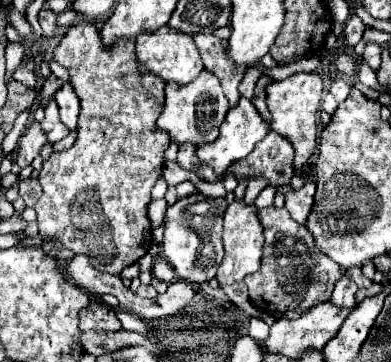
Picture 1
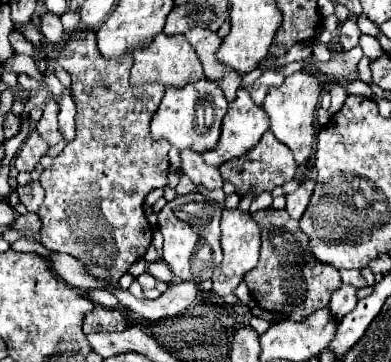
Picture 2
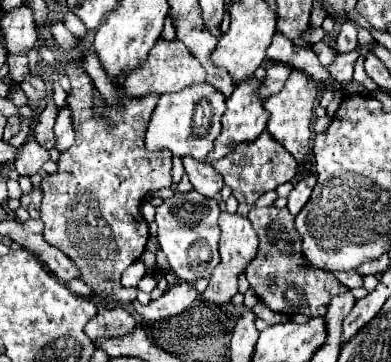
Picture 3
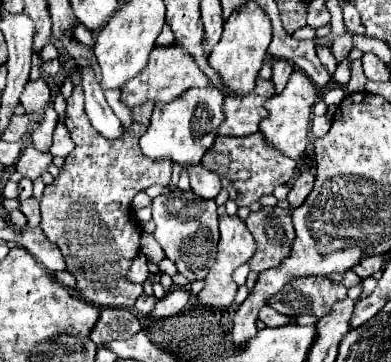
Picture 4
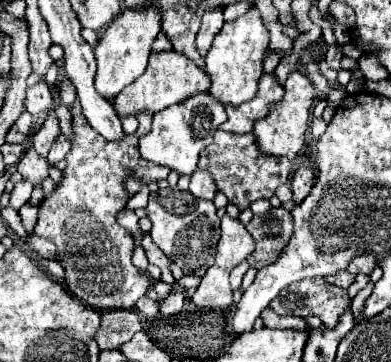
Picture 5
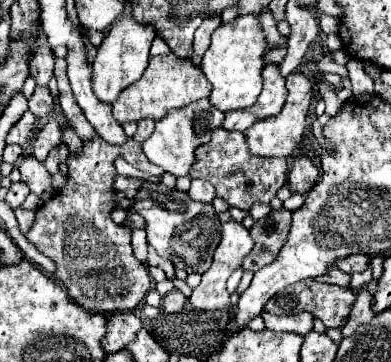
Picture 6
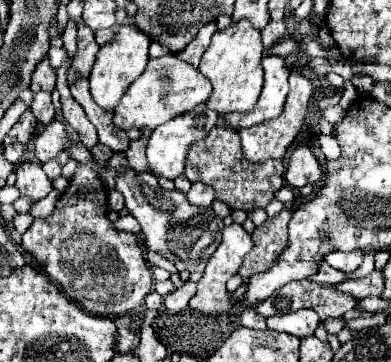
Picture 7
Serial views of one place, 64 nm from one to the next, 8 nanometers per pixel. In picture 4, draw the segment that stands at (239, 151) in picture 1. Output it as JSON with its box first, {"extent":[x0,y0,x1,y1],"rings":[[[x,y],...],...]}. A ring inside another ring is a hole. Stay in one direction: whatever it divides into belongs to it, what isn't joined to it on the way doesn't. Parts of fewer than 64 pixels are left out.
{"extent":[218,80,274,136],"rings":[[[256,80],[254,98],[248,96],[226,96],[224,100],[224,122],[218,128],[220,136],[250,136],[258,132],[260,120],[268,116],[264,102],[274,94],[274,86],[270,80]]]}

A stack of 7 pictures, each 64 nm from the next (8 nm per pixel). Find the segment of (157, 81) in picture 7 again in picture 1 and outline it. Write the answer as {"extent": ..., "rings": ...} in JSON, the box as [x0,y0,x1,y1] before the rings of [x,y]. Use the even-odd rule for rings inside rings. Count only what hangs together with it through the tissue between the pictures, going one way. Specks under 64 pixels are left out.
{"extent":[136,26,204,84],"rings":[[[168,26],[158,28],[156,32],[140,32],[140,36],[136,38],[136,54],[138,54],[140,68],[160,76],[164,82],[188,84],[204,68],[202,60],[200,60],[200,52],[194,44],[194,38],[186,32],[180,32],[180,30],[168,28]]]}

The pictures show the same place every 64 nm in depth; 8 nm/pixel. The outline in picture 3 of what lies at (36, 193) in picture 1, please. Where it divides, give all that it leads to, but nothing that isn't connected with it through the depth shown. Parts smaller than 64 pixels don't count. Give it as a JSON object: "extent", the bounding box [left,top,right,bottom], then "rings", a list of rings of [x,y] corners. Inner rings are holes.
{"extent":[20,186,42,218],"rings":[[[34,186],[28,194],[20,196],[22,206],[30,212],[32,218],[40,218],[40,202],[42,202],[42,190],[38,186]]]}

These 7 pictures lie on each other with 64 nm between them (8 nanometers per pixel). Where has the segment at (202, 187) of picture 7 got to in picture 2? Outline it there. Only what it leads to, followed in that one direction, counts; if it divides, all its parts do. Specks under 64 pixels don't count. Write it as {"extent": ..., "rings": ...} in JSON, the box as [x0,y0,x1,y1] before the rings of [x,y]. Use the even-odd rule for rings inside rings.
{"extent":[180,148,222,190],"rings":[[[192,148],[180,150],[180,160],[182,160],[182,172],[188,174],[188,178],[196,186],[204,186],[208,190],[222,188],[222,176],[218,168],[208,166],[198,152],[192,152]]]}

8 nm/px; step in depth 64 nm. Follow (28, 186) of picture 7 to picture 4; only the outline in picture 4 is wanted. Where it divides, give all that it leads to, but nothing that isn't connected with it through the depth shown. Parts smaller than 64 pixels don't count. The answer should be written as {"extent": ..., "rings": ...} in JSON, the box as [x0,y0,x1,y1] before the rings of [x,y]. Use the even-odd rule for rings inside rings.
{"extent":[16,144,52,180],"rings":[[[28,144],[28,146],[24,146],[24,150],[20,154],[20,160],[16,160],[16,170],[22,176],[34,180],[42,172],[46,172],[48,164],[52,164],[52,154],[50,152],[40,152],[32,144]]]}

